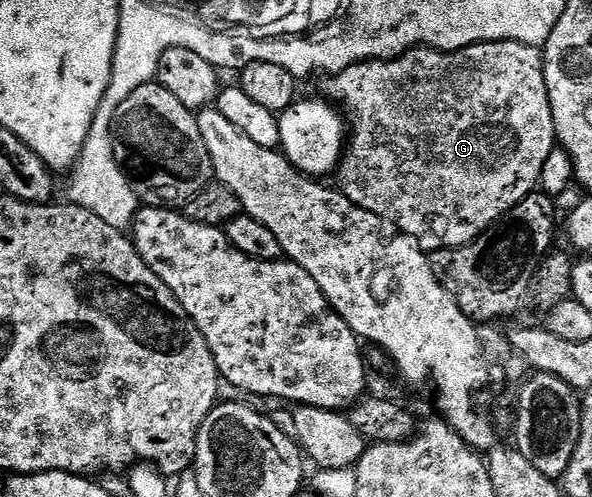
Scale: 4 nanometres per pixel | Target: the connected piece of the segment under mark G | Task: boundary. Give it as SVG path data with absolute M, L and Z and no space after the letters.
M478 42L475 46L463 50L415 48L393 60L358 62L355 66L344 68L344 72L329 75L325 79L325 97L344 111L348 119L348 130L352 135L336 174L336 178L342 181L342 194L348 196L352 204L380 216L387 223L395 222L398 225L395 227L401 233L414 239L427 252L452 246L466 246L475 238L482 237L495 223L505 219L513 206L520 204L529 194L535 193L536 187L542 181L544 160L548 160L548 156L556 148L554 121L543 63L543 51L537 46L525 46L519 42Z

